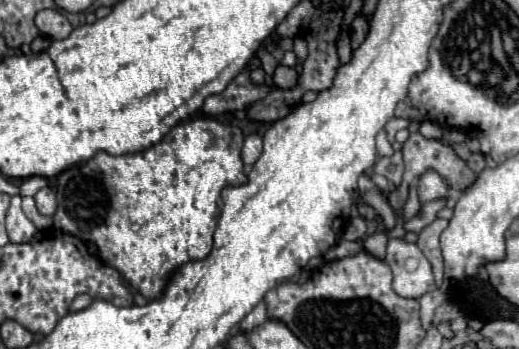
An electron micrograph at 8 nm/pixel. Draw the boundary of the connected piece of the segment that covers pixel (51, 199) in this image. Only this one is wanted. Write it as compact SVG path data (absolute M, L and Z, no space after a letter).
M48 187L40 189L34 195L34 199L36 199L36 207L38 207L40 215L48 215L48 217L54 215L54 211L56 211L56 195L52 193L52 189L48 189Z

